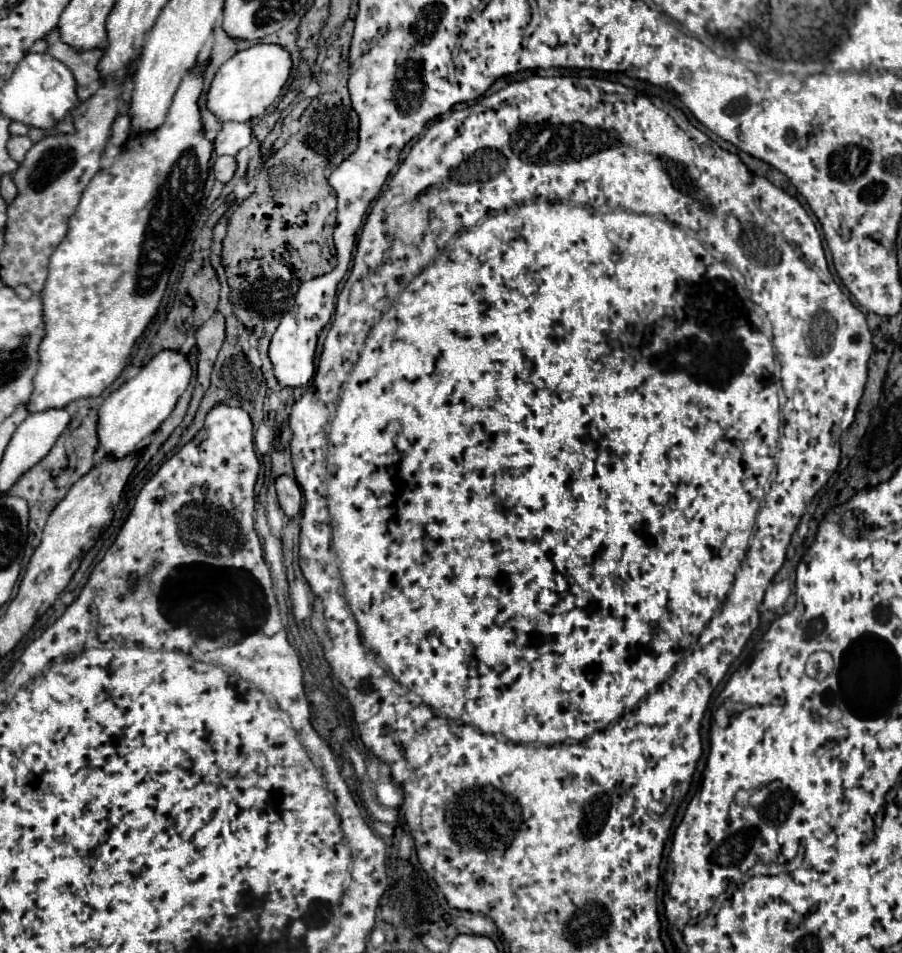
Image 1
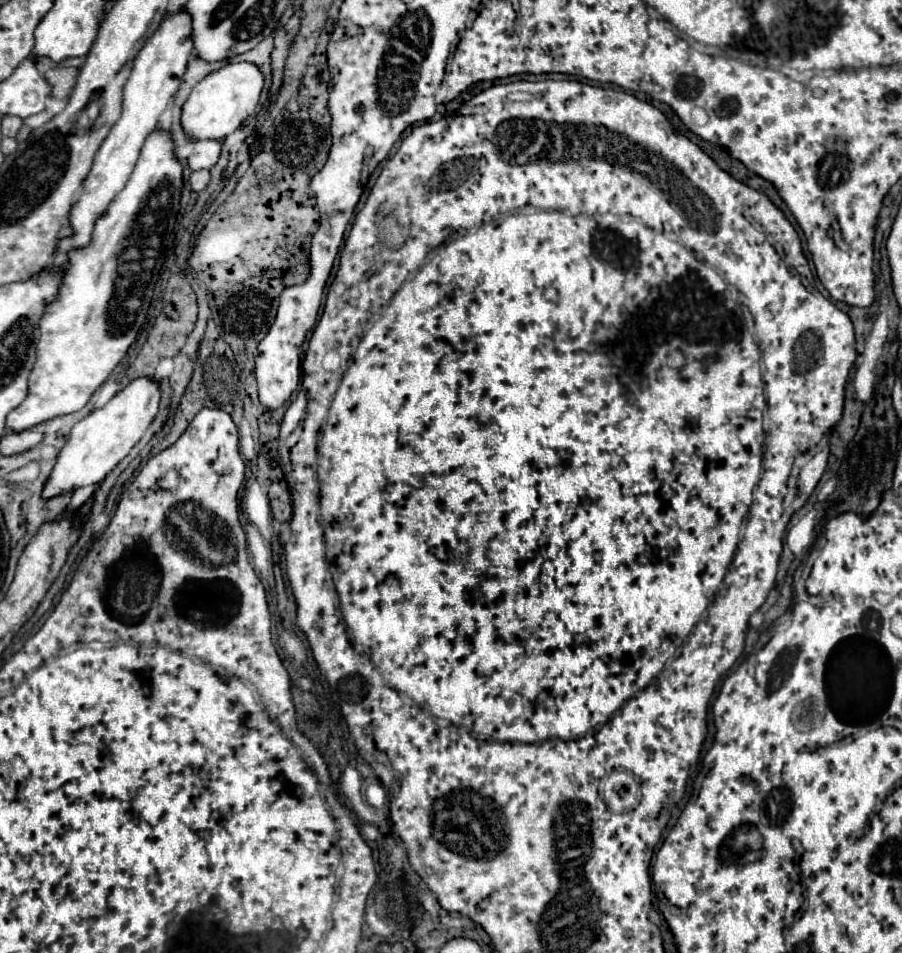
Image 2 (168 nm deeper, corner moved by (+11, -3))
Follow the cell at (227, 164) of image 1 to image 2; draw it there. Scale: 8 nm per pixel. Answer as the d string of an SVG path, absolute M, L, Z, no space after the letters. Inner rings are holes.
M207 169L193 171L193 173L191 173L191 179L189 179L191 189L193 189L193 191L197 191L197 193L201 193L201 191L209 185L209 181L211 181L211 173L209 173Z

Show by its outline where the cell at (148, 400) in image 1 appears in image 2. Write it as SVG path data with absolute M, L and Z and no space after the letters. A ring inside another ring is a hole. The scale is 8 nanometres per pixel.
M137 377L125 389L121 389L105 407L95 409L85 419L81 419L71 429L71 437L57 457L57 465L43 489L43 497L55 497L83 485L101 483L145 435L147 427L159 411L159 401L159 383L151 377Z

